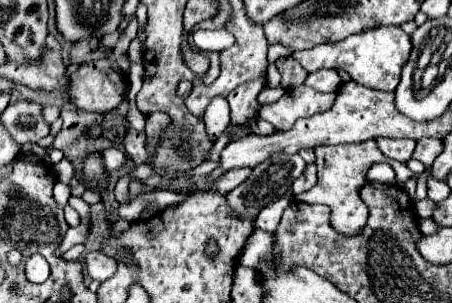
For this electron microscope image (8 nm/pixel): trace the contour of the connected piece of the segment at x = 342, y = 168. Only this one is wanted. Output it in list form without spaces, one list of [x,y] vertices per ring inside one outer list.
[[[376,140],[360,142],[360,144],[340,144],[340,146],[318,146],[316,150],[316,166],[318,166],[318,182],[314,188],[302,192],[296,196],[298,202],[308,202],[308,204],[326,204],[332,208],[332,226],[342,232],[342,234],[358,234],[362,226],[366,224],[369,210],[362,200],[358,200],[358,190],[364,184],[364,174],[368,166],[376,162],[388,162],[394,172],[398,182],[406,184],[408,178],[412,178],[412,170],[406,168],[402,162],[392,162],[390,158],[384,158],[380,148],[376,146]]]

